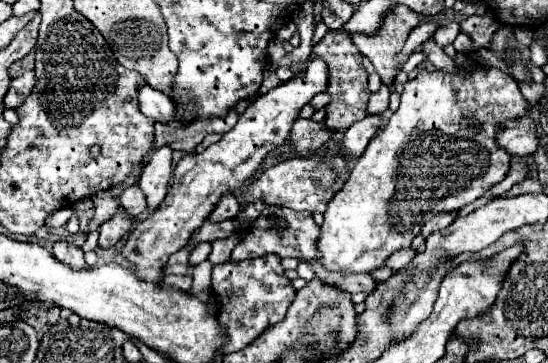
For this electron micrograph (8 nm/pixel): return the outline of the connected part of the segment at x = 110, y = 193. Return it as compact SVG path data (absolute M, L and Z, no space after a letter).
M136 174L136 178L132 178L132 182L124 182L124 186L112 186L112 190L104 190L104 194L96 194L94 200L94 218L90 220L88 224L88 230L84 234L90 234L94 230L100 228L102 222L108 222L108 218L112 218L112 214L116 214L116 210L120 208L120 194L130 188L130 186L136 186L140 180L140 174Z

